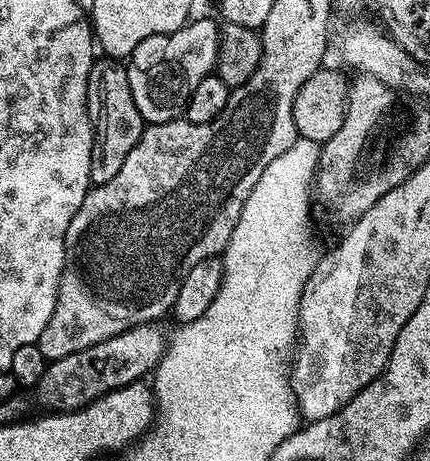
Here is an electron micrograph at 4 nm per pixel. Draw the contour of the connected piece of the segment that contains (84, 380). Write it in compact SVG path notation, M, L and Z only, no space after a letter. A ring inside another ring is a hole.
M155 322L134 326L117 336L109 336L109 340L101 340L101 344L93 344L81 352L61 356L61 360L47 362L37 393L54 411L79 410L109 392L146 379L163 359L168 341L168 335L163 335L162 328Z

